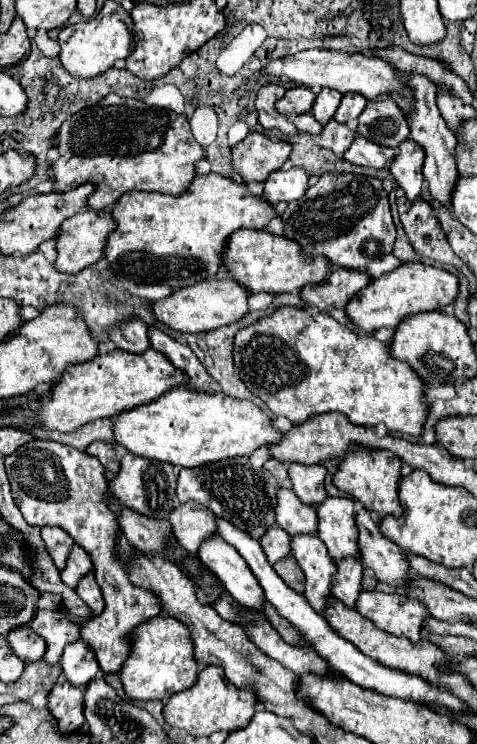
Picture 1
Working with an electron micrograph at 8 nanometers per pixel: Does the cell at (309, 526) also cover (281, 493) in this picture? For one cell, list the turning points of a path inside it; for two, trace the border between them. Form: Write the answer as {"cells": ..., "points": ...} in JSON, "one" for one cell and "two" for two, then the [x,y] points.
{"cells":"one","points":[[303,526]]}

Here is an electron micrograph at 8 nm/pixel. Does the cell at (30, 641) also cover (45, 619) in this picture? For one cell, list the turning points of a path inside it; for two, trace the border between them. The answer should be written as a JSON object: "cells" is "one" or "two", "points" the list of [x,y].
{"cells":"two","points":[[29,625],[47,643],[47,650],[43,659]]}

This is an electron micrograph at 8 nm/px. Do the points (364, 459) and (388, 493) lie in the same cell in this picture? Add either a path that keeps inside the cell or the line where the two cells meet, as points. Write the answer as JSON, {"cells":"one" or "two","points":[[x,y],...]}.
{"cells":"one","points":[[372,479]]}

